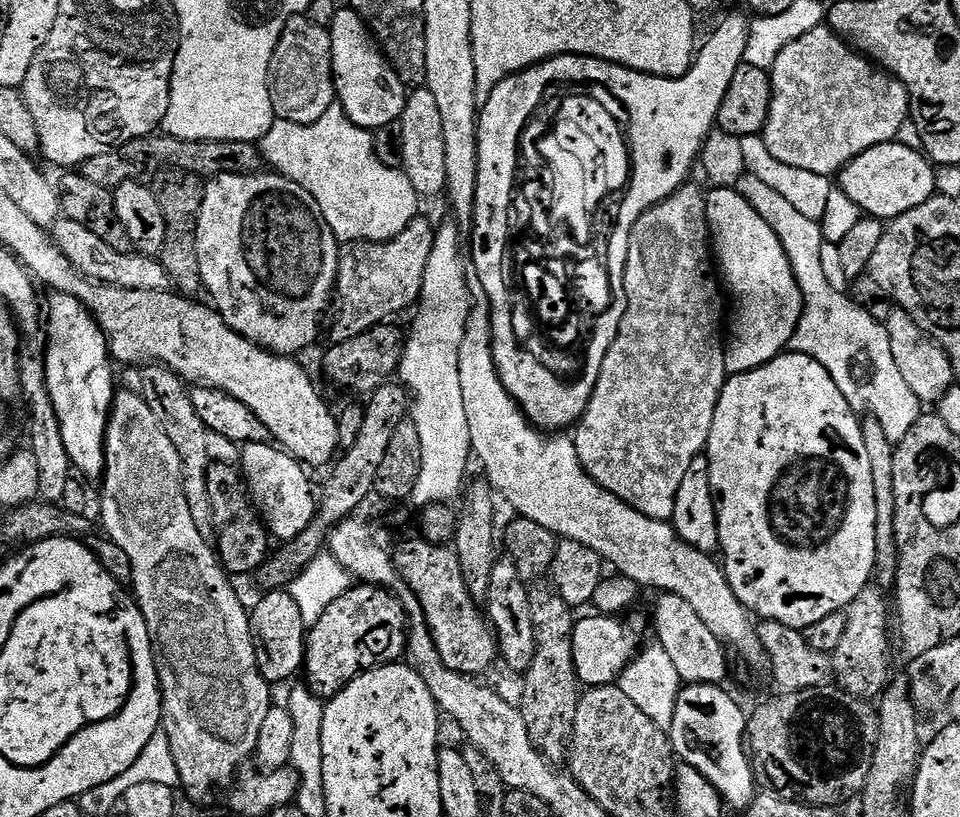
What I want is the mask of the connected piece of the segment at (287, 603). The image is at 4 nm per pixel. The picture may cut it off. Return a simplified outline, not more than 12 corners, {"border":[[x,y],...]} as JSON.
{"border":[[291,591],[251,605],[256,665],[279,686],[306,664]]}

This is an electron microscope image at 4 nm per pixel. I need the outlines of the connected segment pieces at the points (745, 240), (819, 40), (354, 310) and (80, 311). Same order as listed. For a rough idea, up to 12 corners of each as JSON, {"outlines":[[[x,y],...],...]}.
{"outlines":[[[735,188],[706,218],[730,297],[726,370],[791,345],[804,295],[770,222]],[[827,26],[778,54],[762,137],[835,177],[909,123],[904,83]],[[436,228],[340,249],[332,344],[422,294]],[[46,300],[50,402],[73,469],[104,475],[118,391],[84,304]]]}

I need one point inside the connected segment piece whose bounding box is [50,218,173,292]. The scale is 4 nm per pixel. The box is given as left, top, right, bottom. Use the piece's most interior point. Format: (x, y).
(96, 260)

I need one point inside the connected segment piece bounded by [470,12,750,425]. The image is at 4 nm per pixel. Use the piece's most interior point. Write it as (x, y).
(528, 182)

